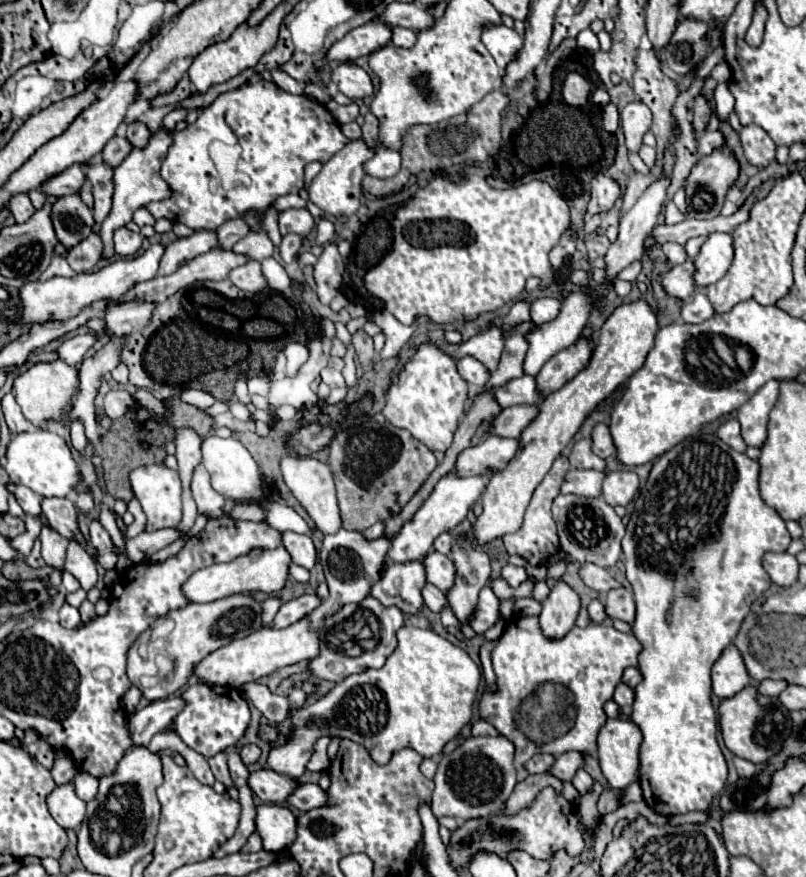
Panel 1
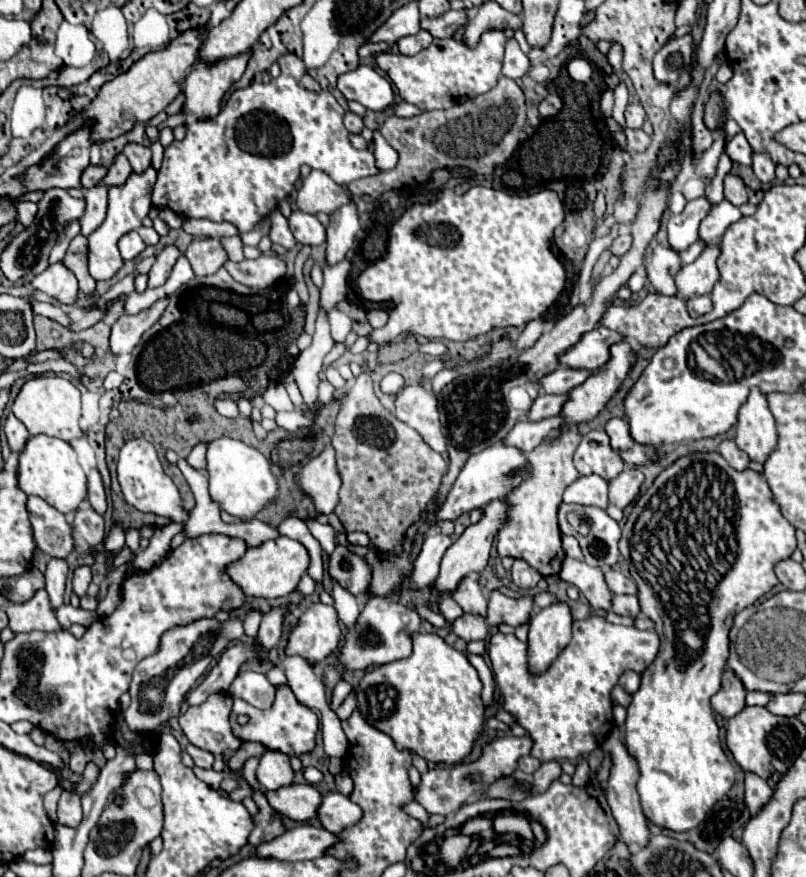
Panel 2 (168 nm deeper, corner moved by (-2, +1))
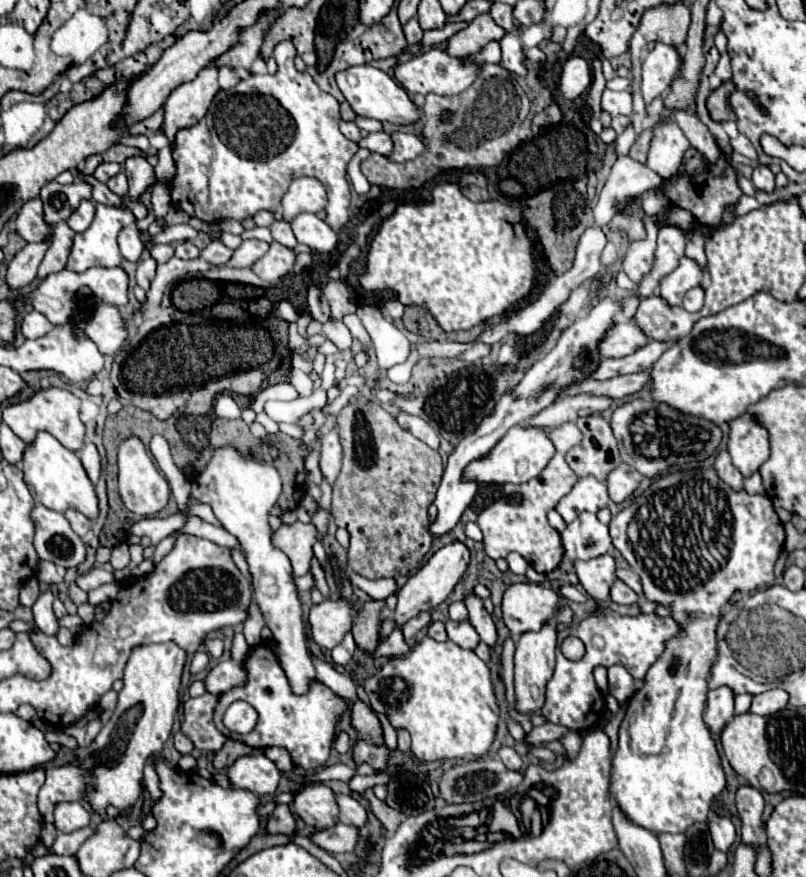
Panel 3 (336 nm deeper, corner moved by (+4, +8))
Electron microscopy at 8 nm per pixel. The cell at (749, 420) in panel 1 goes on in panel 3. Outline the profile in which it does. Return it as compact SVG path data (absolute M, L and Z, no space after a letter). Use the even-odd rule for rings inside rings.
M744 412L730 422L728 452L742 476L752 474L766 462L770 456L768 430L762 426L756 414Z

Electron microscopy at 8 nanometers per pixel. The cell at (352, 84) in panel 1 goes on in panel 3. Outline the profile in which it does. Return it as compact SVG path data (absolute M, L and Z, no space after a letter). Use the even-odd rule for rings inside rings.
M368 64L350 66L342 72L338 72L336 82L338 82L338 88L342 90L342 94L346 96L346 100L350 102L352 110L360 116L376 118L380 122L388 120L392 124L410 124L410 122L414 122L416 118L422 116L418 106L408 98L406 90L396 80L392 80L386 72L382 72L378 68L372 68Z

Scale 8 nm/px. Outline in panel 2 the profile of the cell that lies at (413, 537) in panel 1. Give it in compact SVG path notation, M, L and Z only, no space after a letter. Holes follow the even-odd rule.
M496 443L488 449L472 455L466 461L466 465L462 467L458 479L454 481L454 487L448 493L448 499L444 501L444 505L440 507L436 521L442 521L442 519L456 521L464 511L472 511L476 507L484 507L492 499L506 497L510 491L514 491L530 475L530 471L532 471L532 467L530 467L526 455L520 449L506 445L506 443L504 445Z

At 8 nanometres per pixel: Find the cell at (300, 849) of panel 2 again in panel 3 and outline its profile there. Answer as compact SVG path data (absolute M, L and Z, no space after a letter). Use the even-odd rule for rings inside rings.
M334 824L332 828L326 830L316 830L310 834L310 840L330 852L330 854L344 854L344 852L352 852L356 842L360 840L360 834L354 826L346 826L346 824Z

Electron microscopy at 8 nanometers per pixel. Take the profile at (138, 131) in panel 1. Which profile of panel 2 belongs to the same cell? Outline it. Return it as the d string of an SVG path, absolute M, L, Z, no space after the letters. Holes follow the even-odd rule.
M130 143L130 145L126 145L124 155L128 157L128 161L130 161L134 173L138 173L138 175L144 173L144 171L150 167L150 149L148 149L148 147Z

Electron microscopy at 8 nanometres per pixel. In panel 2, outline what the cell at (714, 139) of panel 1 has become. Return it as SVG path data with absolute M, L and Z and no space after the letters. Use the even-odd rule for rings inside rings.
M738 133L728 145L726 145L726 153L730 155L732 161L742 163L742 165L752 165L752 147L748 145L746 137L742 133Z

